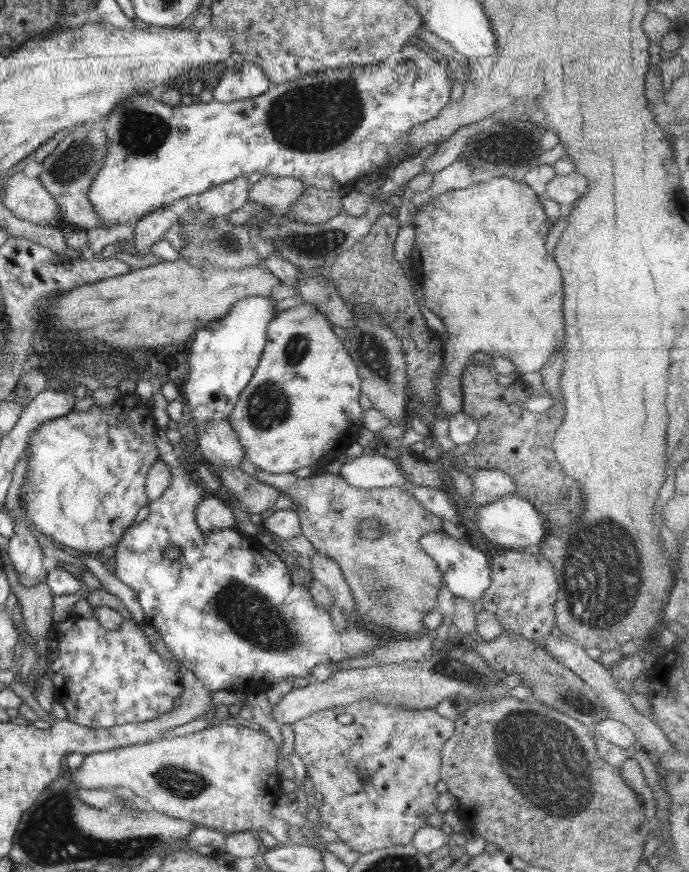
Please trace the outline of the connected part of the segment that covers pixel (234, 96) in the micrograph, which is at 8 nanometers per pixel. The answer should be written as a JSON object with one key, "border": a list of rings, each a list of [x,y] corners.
{"border":[[[244,61],[235,68],[223,68],[221,80],[213,90],[213,99],[221,103],[249,99],[266,92],[272,83],[267,74],[250,61]]]}

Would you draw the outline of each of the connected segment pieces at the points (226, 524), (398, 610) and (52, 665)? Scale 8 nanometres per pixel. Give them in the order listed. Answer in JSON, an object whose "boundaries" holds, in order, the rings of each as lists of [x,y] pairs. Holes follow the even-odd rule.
{"boundaries":[[[[213,496],[200,500],[195,510],[195,519],[203,533],[238,528],[232,506],[227,506],[225,501]]],[[[258,468],[254,476],[260,482],[277,488],[280,494],[291,498],[299,508],[312,508],[314,514],[306,514],[306,518],[302,518],[302,511],[297,512],[300,514],[301,534],[314,545],[318,553],[329,556],[340,565],[345,581],[354,597],[357,617],[361,623],[392,638],[419,637],[425,634],[427,628],[422,623],[422,617],[424,612],[437,606],[438,591],[444,582],[438,565],[421,547],[419,538],[434,531],[446,533],[442,528],[439,516],[426,510],[405,488],[399,486],[356,488],[354,485],[346,483],[346,480],[339,474],[329,472],[300,478],[294,473],[272,474]],[[368,518],[380,520],[384,534],[380,534],[380,538],[376,538],[376,540],[366,540],[366,542],[362,542],[358,538],[350,538],[350,536],[356,536],[360,522],[368,520]],[[322,532],[326,532],[326,534],[338,532],[336,536],[346,536],[346,538],[312,538],[314,534],[322,534]]],[[[71,616],[68,619],[60,622],[54,622],[50,626],[49,633],[47,635],[47,673],[51,675],[52,684],[54,685],[54,699],[55,703],[61,704],[68,713],[67,720],[82,726],[89,726],[90,728],[112,728],[114,726],[122,725],[125,723],[137,724],[146,721],[152,721],[164,713],[170,713],[173,710],[173,703],[176,698],[180,698],[184,691],[184,686],[181,680],[181,674],[179,670],[174,667],[174,663],[169,659],[162,658],[158,652],[154,651],[152,644],[147,639],[144,631],[140,625],[130,619],[124,619],[120,628],[110,630],[104,628],[94,616]]]]}

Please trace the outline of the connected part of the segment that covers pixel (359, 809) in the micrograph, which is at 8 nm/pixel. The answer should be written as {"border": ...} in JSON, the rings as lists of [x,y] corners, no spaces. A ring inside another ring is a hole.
{"border":[[[367,699],[346,707],[336,706],[314,712],[305,720],[294,722],[291,727],[295,736],[295,752],[306,765],[315,792],[324,797],[323,801],[318,802],[322,822],[336,832],[339,840],[360,854],[411,843],[414,833],[428,825],[428,815],[438,811],[436,784],[441,780],[441,750],[454,734],[455,724],[434,709],[406,709]],[[339,714],[352,715],[354,722],[347,726],[340,724],[337,720]]]}

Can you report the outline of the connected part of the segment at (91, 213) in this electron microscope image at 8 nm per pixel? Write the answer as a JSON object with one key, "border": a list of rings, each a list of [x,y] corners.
{"border":[[[80,128],[76,132],[67,130],[58,138],[58,144],[49,156],[41,163],[43,172],[39,180],[46,188],[46,192],[52,196],[60,210],[61,218],[58,224],[60,229],[72,226],[78,230],[87,231],[90,228],[102,228],[91,201],[88,200],[88,192],[94,181],[94,176],[102,168],[107,153],[107,136],[103,128]]]}

